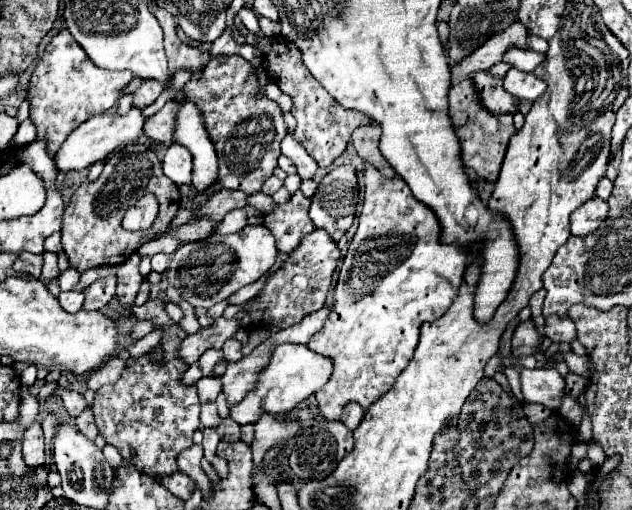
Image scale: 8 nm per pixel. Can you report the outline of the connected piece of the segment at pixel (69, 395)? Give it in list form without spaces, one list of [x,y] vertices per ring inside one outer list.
[[[64,390],[62,392],[62,400],[64,400],[64,408],[70,416],[78,416],[84,408],[86,408],[86,400],[82,394],[78,392],[70,392],[70,390]]]

